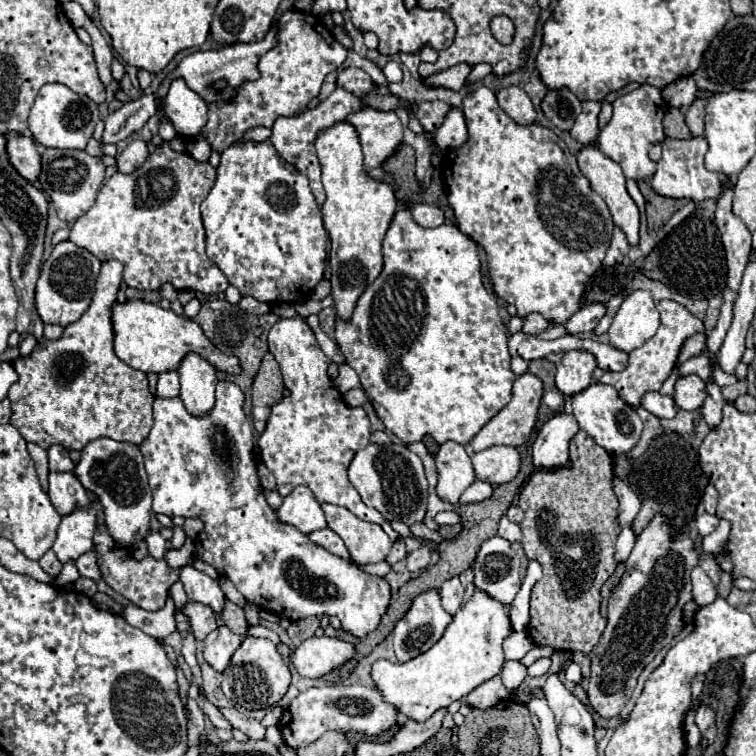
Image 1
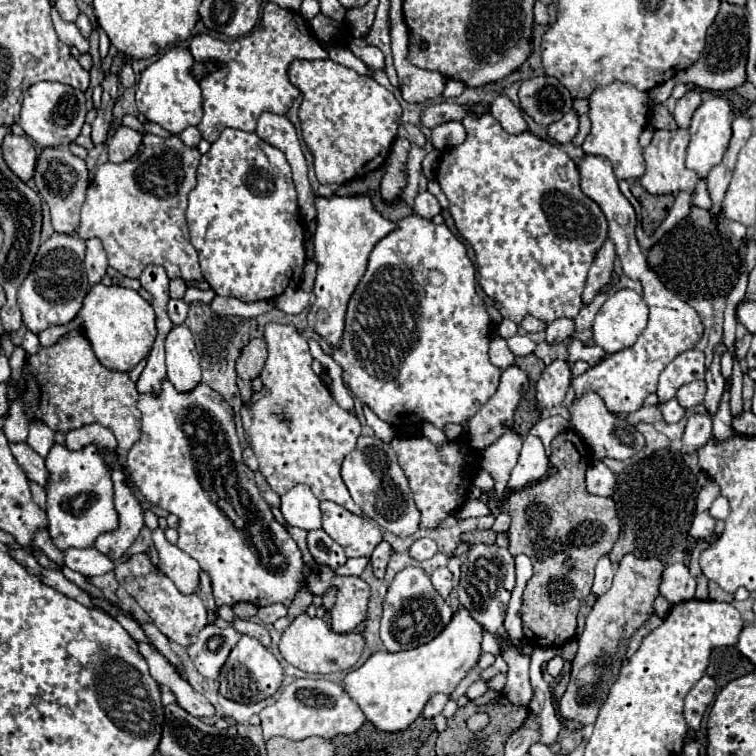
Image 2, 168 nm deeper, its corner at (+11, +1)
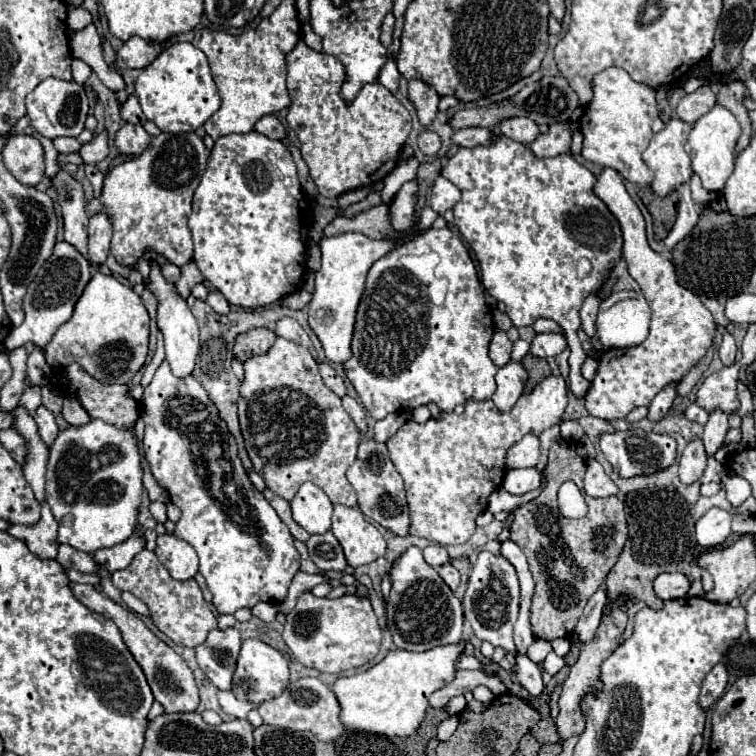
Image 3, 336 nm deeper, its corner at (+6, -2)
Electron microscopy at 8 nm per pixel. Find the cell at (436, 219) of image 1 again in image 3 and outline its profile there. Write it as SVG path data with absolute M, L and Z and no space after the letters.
M438 175L438 179L434 181L434 187L432 187L432 197L430 197L430 207L436 211L436 213L444 213L446 209L452 209L458 199L462 197L460 189L450 183L446 177Z

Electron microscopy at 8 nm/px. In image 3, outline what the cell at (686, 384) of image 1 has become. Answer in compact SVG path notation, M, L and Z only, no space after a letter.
M734 363L730 367L724 367L718 373L712 373L698 389L696 403L704 407L706 411L726 411L726 415L732 415L738 411L738 369L740 365Z

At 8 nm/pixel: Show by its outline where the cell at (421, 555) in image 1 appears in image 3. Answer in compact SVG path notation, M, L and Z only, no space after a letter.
M432 543L432 545L428 545L428 547L424 549L424 559L426 559L426 563L432 565L432 567L440 567L440 565L448 563L448 557L450 557L450 555L448 555L448 551L446 551L444 545Z

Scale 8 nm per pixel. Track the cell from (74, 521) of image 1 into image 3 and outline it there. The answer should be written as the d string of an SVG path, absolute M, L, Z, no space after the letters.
M90 419L86 425L70 425L58 433L50 445L50 459L46 471L46 501L58 521L58 543L72 545L74 549L94 553L104 547L118 545L126 541L138 523L138 509L142 505L144 485L140 451L134 429L122 429L102 419Z

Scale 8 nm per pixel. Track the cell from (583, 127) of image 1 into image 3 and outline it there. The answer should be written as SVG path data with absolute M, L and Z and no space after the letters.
M554 123L554 125L550 125L550 131L546 135L540 135L534 143L530 143L528 149L540 159L542 157L556 157L560 153L566 153L570 149L572 133L576 129L578 129L576 123L570 123L570 125Z

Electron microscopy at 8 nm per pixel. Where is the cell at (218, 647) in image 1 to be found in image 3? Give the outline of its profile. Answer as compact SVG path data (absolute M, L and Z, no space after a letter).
M214 629L208 639L196 647L196 657L200 669L208 675L208 679L220 689L230 691L232 675L240 651L240 633L230 629Z

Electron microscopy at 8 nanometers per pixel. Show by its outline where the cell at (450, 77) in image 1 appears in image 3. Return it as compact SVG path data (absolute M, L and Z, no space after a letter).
M412 79L408 83L408 99L416 107L420 123L424 127L428 127L434 121L436 113L438 113L438 101L440 101L438 93L432 87L428 87L424 81Z

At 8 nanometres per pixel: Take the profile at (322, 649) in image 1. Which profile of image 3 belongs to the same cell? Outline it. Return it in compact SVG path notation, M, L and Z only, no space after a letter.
M304 591L298 597L296 607L286 615L282 637L290 647L296 661L322 673L342 673L346 669L362 667L372 661L380 649L382 629L378 627L368 597L346 593L336 599L314 597L312 591Z

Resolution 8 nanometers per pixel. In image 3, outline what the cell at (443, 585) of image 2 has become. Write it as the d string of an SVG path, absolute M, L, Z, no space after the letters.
M448 563L448 565L438 567L436 571L438 571L438 575L446 581L446 585L448 585L452 591L456 591L456 587L458 587L458 583L460 583L460 573L456 571L456 567L452 567L452 565Z

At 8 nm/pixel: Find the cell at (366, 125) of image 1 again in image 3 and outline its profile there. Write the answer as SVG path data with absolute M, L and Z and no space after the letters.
M302 39L286 55L286 69L288 69L286 85L288 85L290 99L292 99L286 121L300 141L302 159L310 167L310 177L316 183L322 197L336 199L346 191L378 183L388 173L392 173L392 169L400 161L400 151L408 139L412 121L410 121L410 113L406 111L406 107L384 85L368 83L362 87L362 91L358 93L354 103L346 103L340 97L340 85L346 77L342 63L338 59L334 59L332 55L312 51Z

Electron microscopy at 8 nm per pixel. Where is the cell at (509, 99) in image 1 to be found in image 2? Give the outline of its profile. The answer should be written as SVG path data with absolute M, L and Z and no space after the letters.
M499 94L491 106L489 112L493 114L493 118L509 132L509 134L521 134L527 130L527 122L521 116L521 110L511 102L509 96Z

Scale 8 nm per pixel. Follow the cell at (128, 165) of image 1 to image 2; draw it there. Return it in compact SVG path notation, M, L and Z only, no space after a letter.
M121 126L115 136L107 142L107 152L109 152L109 162L127 162L141 146L143 136L127 126Z

